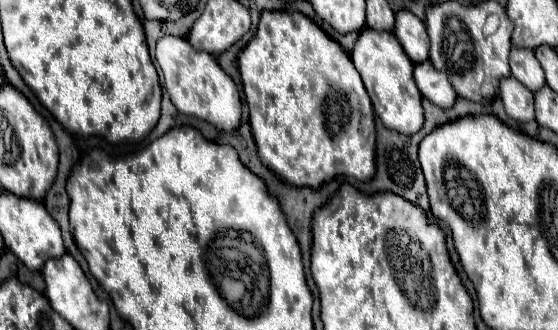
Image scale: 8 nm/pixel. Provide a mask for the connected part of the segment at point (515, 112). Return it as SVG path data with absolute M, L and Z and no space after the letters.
M502 78L500 80L500 98L504 102L504 108L510 118L518 122L530 122L534 120L532 112L532 92L524 88L516 78Z

